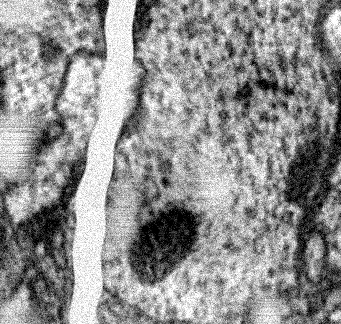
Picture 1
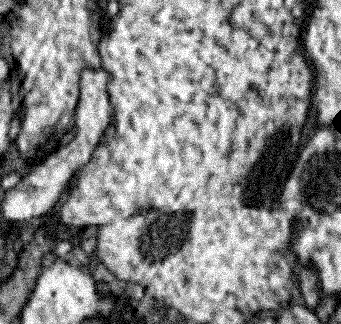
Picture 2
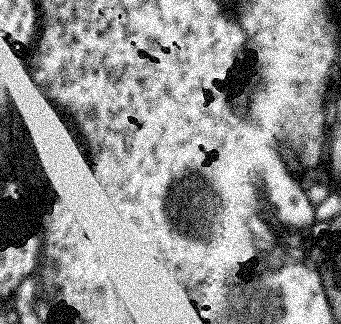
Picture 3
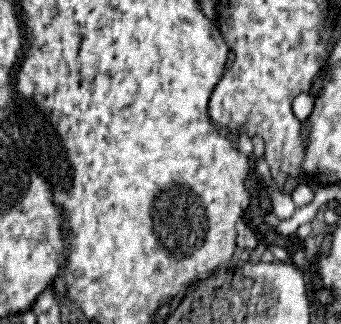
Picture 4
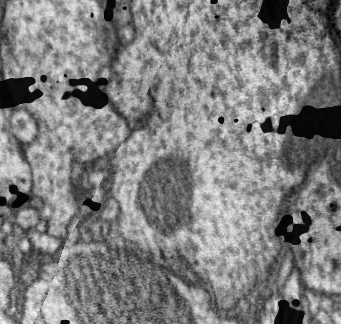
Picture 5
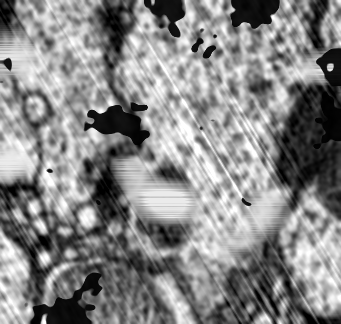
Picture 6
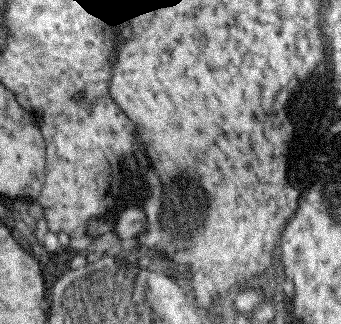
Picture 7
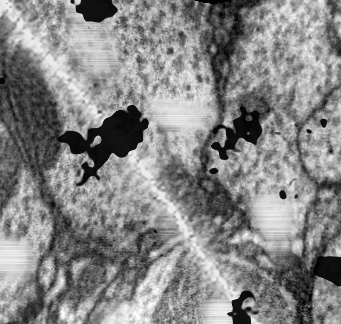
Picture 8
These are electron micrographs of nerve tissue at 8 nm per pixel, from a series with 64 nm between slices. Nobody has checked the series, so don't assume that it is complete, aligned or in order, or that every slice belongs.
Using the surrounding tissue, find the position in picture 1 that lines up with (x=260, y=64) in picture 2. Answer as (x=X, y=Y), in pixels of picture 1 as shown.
(x=283, y=63)

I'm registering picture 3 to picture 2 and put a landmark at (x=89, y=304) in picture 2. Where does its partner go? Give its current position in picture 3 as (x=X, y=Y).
(x=274, y=310)

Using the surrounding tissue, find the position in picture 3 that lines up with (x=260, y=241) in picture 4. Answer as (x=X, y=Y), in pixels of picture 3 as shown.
(x=273, y=242)

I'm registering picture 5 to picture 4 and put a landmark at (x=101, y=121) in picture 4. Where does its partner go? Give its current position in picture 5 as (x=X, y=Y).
(x=247, y=99)

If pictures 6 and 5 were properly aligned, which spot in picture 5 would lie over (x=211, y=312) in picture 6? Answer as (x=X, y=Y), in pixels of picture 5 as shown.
(x=229, y=299)

